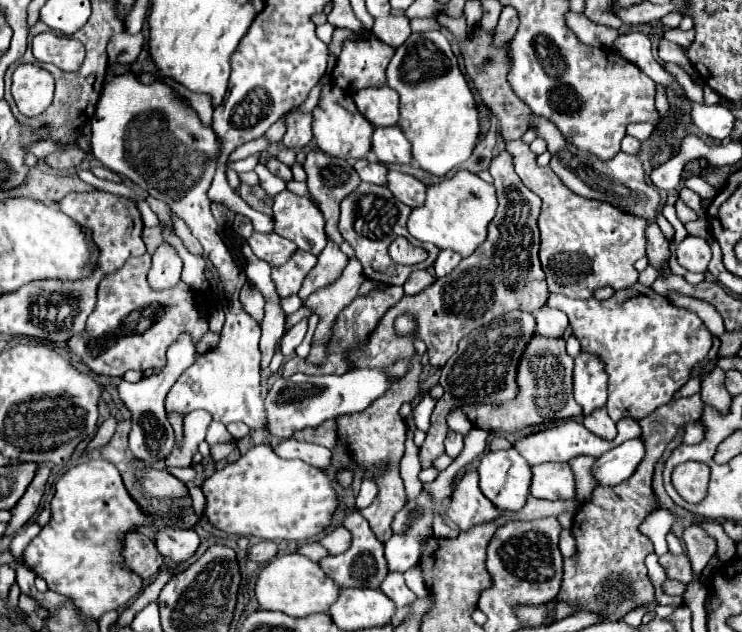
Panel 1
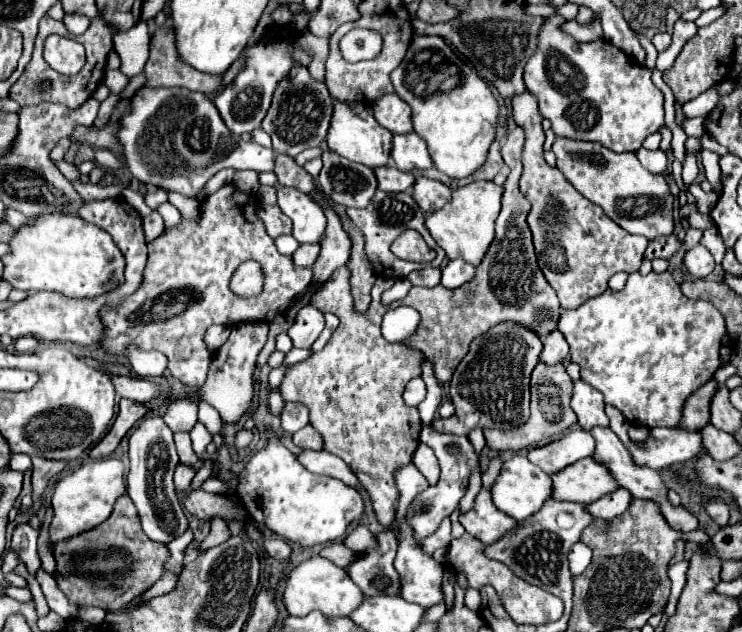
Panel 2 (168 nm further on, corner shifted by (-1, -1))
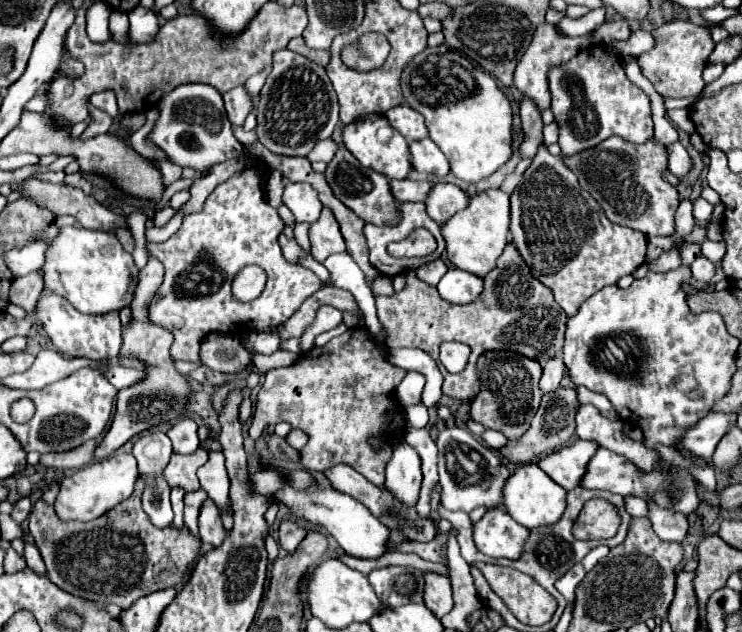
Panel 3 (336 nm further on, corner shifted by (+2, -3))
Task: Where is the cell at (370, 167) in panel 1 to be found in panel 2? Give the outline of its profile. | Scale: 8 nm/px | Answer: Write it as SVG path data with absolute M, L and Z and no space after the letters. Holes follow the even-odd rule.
M394 164L384 168L382 166L374 168L374 174L378 180L378 190L384 190L384 192L408 192L416 180L414 174L402 172Z

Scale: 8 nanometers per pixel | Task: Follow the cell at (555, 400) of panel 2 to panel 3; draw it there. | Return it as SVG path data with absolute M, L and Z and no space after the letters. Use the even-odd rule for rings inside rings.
M559 388L551 394L545 394L537 414L533 416L529 430L519 440L513 440L505 448L501 448L501 456L511 460L513 464L527 464L527 462L533 462L545 454L559 450L575 436L577 408L579 408L579 400L577 400L577 392L573 388Z

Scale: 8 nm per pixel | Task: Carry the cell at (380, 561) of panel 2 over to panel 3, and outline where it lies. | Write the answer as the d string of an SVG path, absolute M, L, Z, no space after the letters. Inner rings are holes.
M389 566L373 570L369 582L387 608L405 606L411 602L423 602L425 590L425 572L405 566Z

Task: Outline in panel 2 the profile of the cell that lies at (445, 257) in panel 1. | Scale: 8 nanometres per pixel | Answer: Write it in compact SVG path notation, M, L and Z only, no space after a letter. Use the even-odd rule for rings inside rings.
M462 258L450 260L444 268L442 268L442 286L446 288L458 288L464 282L468 282L474 276L474 266L470 266L468 262L464 262Z

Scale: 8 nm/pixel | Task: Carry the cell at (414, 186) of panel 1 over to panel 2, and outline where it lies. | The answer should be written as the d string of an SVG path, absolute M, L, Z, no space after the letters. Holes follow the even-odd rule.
M418 176L416 186L412 186L412 198L426 214L430 214L450 200L450 190L448 190L448 186L444 186L438 180ZM432 206L434 206L434 210L432 210Z

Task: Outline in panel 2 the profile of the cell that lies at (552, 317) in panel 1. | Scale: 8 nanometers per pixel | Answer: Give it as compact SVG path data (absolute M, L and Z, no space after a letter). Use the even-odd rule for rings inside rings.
M552 330L552 334L546 334L542 344L544 344L544 348L542 348L540 360L546 364L562 362L568 356L568 342L566 342L564 334L560 334L560 330Z

